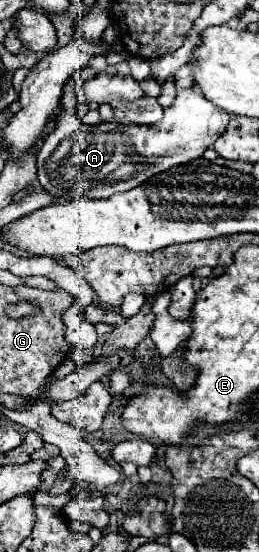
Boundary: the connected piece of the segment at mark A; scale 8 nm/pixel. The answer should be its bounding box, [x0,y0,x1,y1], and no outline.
[38,85,230,199]

